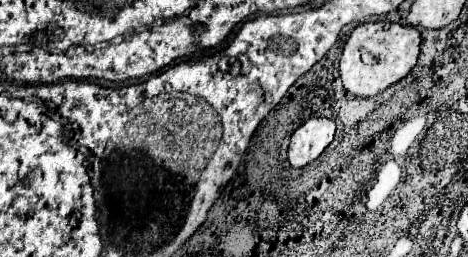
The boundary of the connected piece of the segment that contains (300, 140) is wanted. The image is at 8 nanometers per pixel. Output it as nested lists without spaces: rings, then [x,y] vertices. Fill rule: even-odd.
[[[308,118],[294,130],[288,146],[288,160],[294,168],[314,162],[334,138],[336,124],[330,118]]]

